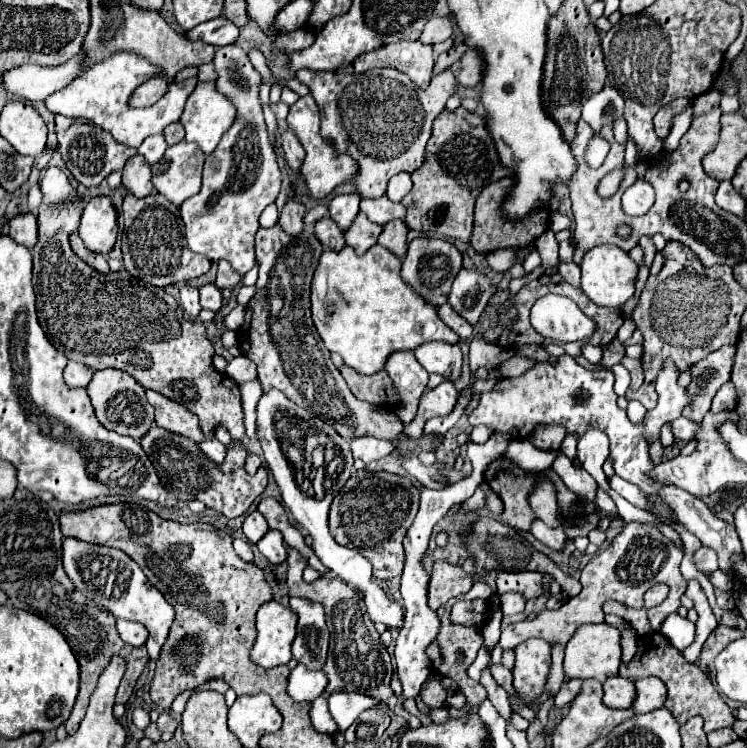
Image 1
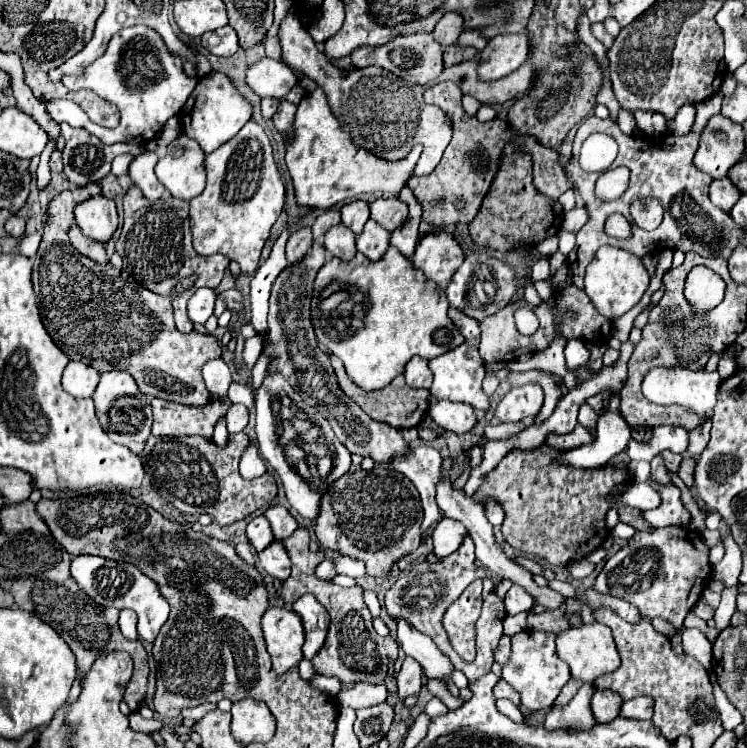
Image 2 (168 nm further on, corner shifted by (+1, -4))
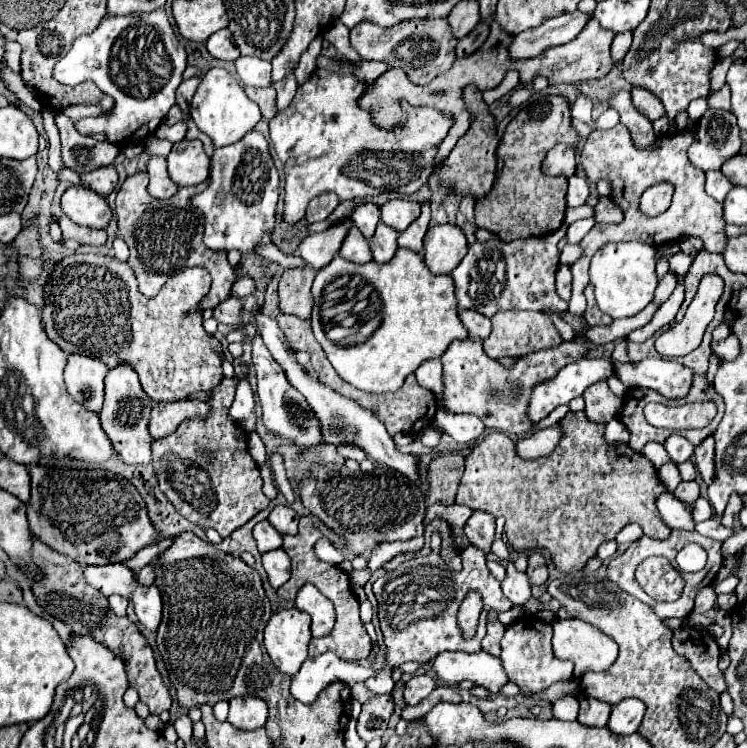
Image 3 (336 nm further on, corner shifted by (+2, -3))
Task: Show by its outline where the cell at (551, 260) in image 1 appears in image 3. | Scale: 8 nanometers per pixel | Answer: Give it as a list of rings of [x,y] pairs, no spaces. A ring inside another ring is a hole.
[[[566,244],[560,252],[560,264],[571,266],[582,254],[582,249],[579,244]]]

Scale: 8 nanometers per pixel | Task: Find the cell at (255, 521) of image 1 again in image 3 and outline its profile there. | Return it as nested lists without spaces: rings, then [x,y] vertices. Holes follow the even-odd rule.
[[[267,521],[257,523],[255,529],[253,529],[253,535],[255,535],[255,541],[257,541],[259,553],[267,553],[267,551],[279,549],[283,545],[283,537]]]

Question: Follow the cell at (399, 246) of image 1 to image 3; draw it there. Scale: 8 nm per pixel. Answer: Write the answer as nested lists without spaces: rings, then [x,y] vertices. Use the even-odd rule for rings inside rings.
[[[429,203],[421,205],[421,217],[409,225],[405,233],[399,235],[399,247],[407,247],[411,251],[423,251],[423,237],[429,229]]]

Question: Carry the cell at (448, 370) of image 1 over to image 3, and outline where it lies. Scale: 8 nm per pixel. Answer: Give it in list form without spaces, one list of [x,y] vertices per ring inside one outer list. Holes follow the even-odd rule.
[[[649,303],[641,313],[637,313],[637,317],[619,319],[607,326],[589,327],[579,341],[573,341],[573,343],[563,341],[559,347],[527,353],[523,357],[517,357],[511,367],[505,367],[497,359],[487,357],[483,351],[481,339],[453,341],[441,357],[443,373],[445,373],[445,407],[453,413],[477,415],[489,429],[525,435],[533,429],[533,421],[527,417],[527,409],[529,409],[529,399],[535,385],[551,381],[565,365],[585,357],[591,347],[613,343],[619,337],[627,337],[633,329],[649,323],[657,309],[659,309],[659,303]]]

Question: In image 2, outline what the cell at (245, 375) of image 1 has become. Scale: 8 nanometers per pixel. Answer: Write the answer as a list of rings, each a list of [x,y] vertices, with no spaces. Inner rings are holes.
[[[254,336],[254,338],[248,338],[244,342],[244,352],[242,352],[242,360],[244,360],[244,368],[246,370],[252,370],[258,356],[260,356],[260,350],[262,350],[262,336]]]

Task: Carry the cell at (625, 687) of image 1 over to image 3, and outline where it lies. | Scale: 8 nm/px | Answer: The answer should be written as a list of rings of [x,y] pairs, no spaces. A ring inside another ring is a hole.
[[[579,697],[581,709],[579,709],[579,717],[577,721],[581,725],[589,725],[589,727],[605,727],[607,719],[609,719],[609,703],[601,703],[601,701],[591,701],[589,697]]]

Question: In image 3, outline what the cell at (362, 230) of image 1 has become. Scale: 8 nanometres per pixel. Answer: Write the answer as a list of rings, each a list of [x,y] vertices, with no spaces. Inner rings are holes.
[[[377,225],[377,233],[375,237],[369,239],[369,245],[371,245],[371,253],[373,253],[373,259],[377,263],[387,263],[395,257],[399,245],[397,245],[397,231],[387,227],[387,225]]]

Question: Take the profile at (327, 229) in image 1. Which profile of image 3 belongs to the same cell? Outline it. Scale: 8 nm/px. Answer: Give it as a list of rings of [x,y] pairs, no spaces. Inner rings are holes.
[[[353,227],[349,231],[349,237],[345,239],[345,245],[341,247],[341,257],[353,261],[353,263],[369,263],[373,261],[373,255],[369,251],[369,241],[363,237],[363,233]]]

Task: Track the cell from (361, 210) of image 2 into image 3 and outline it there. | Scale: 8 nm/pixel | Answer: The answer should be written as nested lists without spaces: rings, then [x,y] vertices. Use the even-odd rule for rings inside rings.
[[[363,203],[355,209],[355,213],[351,215],[351,221],[355,223],[357,229],[361,229],[361,233],[365,235],[365,239],[371,239],[375,233],[377,223],[381,221],[381,211],[377,205],[373,203]]]

